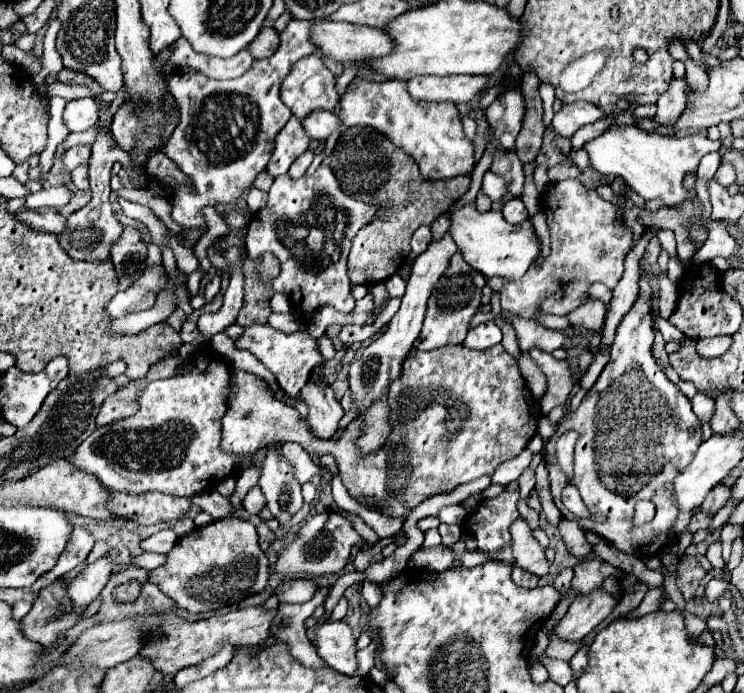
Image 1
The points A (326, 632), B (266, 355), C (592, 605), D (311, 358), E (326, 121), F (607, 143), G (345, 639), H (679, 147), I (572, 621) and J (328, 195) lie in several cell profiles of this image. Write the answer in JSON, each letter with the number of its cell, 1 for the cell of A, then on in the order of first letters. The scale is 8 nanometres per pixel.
{"A":1,"B":2,"C":3,"D":2,"E":4,"F":5,"G":1,"H":5,"I":3,"J":6}

